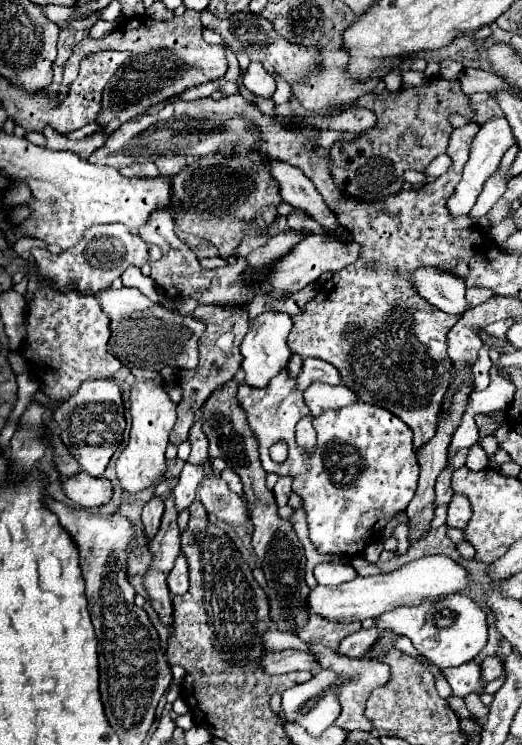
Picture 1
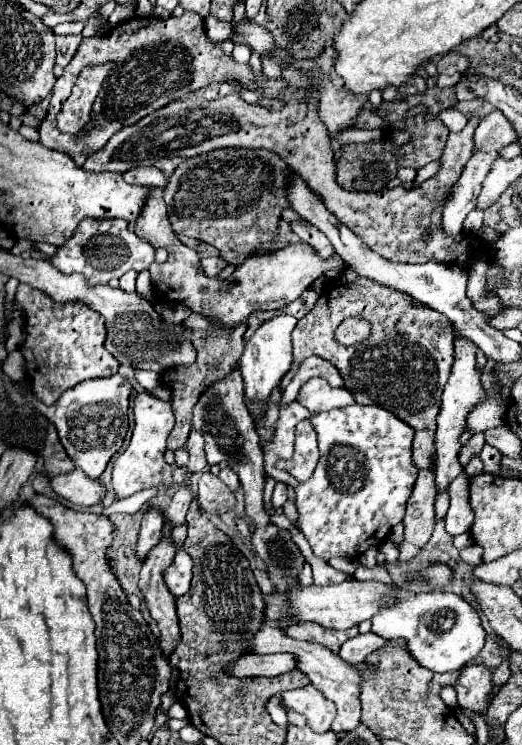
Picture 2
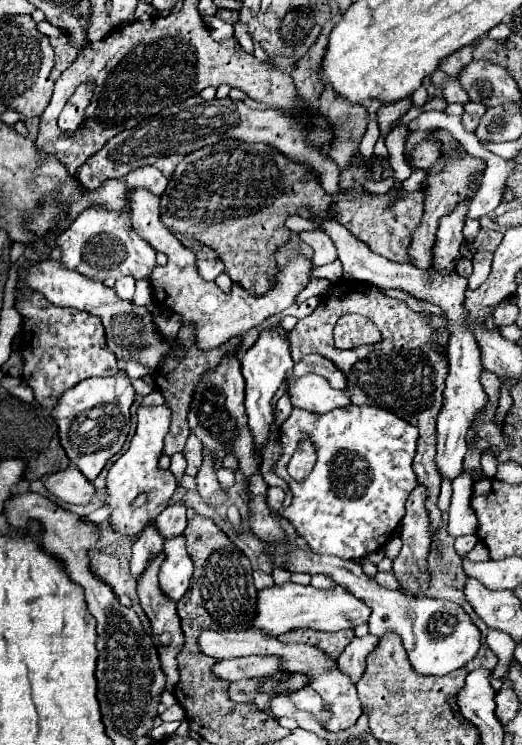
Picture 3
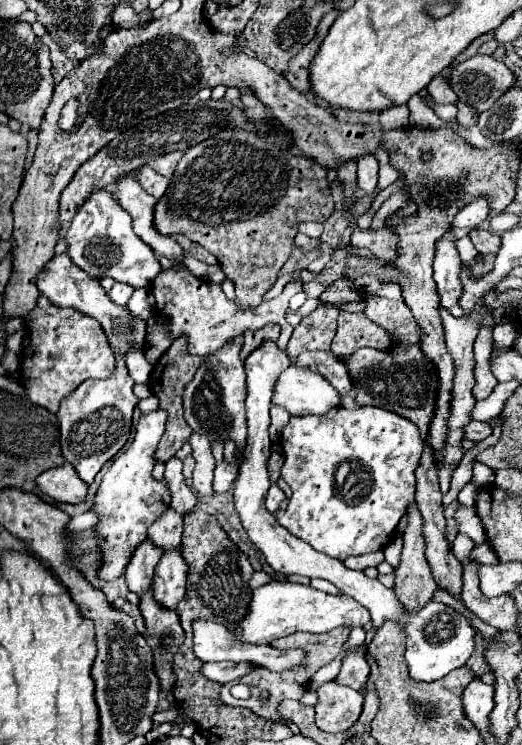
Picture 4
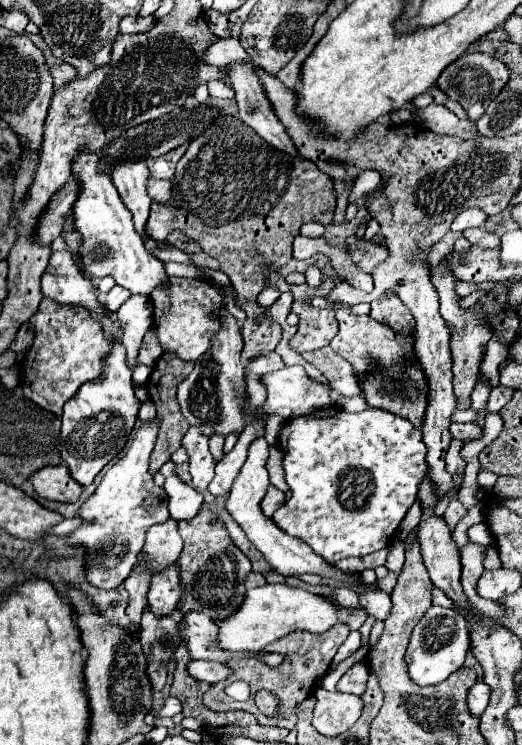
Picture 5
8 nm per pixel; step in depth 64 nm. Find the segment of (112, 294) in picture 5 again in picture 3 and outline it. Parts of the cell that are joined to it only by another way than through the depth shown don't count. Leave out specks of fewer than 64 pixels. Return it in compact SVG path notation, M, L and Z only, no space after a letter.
M126 276L126 278L116 280L114 292L116 292L116 296L120 296L120 300L132 300L132 296L134 296L134 278Z

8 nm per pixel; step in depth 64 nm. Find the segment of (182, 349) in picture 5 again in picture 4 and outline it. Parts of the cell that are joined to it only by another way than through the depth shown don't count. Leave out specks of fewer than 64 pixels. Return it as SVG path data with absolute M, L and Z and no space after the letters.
M184 266L174 268L174 270L162 270L158 274L158 278L154 280L154 284L152 284L152 294L156 298L158 314L170 320L168 332L172 334L174 340L178 336L186 336L188 354L194 354L194 356L206 356L210 352L216 352L216 348L220 348L222 344L226 344L234 336L242 336L244 330L252 330L254 326L264 326L268 322L280 324L282 332L280 332L280 338L278 338L278 348L286 350L286 342L288 342L288 338L292 334L292 326L286 324L288 300L298 290L302 290L302 282L298 282L298 280L288 282L284 286L284 292L278 298L262 302L258 308L242 312L242 310L238 310L238 306L234 302L230 302L222 294L222 288L218 284L196 278Z

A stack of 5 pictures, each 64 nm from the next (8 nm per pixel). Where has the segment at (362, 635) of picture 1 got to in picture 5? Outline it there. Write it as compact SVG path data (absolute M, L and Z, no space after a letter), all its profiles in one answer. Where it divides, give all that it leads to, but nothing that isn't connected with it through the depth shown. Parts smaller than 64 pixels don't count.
M358 662L340 678L338 692L362 696L366 692L366 680L368 680L368 666L364 662Z

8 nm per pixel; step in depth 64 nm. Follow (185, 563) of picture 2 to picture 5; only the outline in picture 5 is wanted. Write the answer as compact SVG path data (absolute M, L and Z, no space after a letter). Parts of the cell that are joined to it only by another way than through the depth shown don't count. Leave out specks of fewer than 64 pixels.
M176 564L168 566L160 574L154 574L150 580L148 590L148 608L154 612L154 616L170 616L176 614L178 600L182 594L180 576L176 572Z

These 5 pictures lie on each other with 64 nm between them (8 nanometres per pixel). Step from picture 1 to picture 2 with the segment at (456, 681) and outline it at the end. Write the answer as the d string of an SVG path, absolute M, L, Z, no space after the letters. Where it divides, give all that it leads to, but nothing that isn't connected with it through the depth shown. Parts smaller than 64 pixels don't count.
M466 666L456 684L458 706L486 718L492 704L492 672L484 666Z

